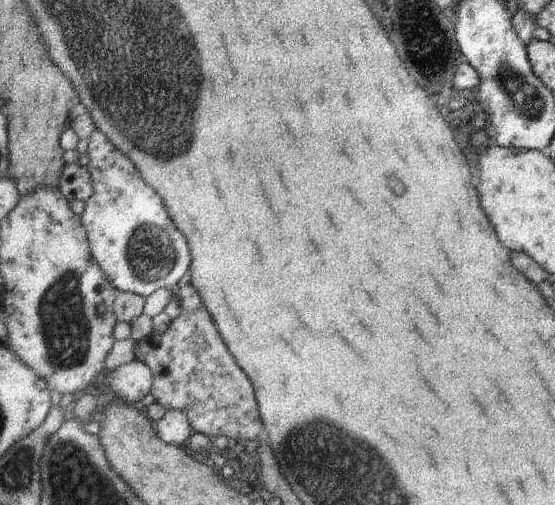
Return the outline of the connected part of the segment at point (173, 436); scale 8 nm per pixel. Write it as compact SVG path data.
M167 410L155 425L159 436L166 443L177 446L187 445L194 433L188 414L182 410Z

